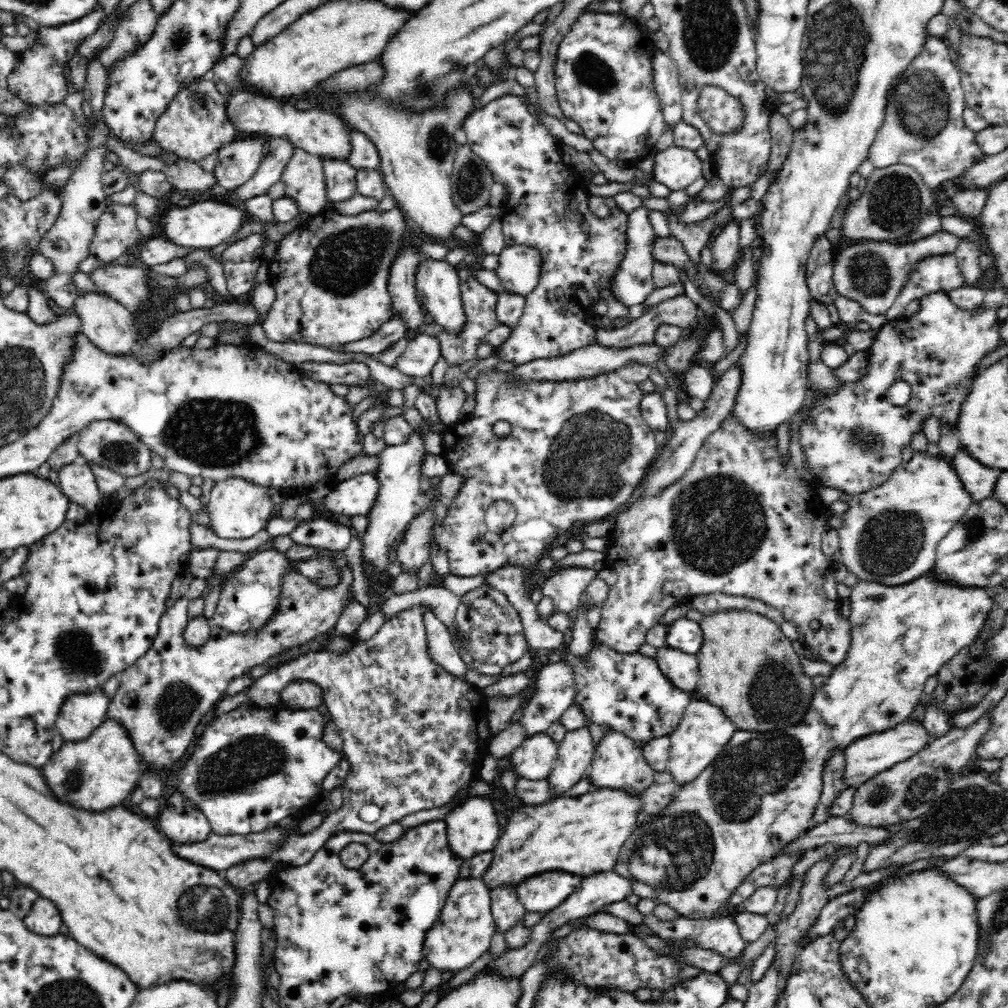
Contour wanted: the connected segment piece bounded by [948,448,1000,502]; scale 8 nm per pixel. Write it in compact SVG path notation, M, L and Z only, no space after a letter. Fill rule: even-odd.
M959 448L956 455L948 458L948 460L950 460L957 478L962 481L964 491L968 492L973 502L993 496L992 488L1000 476L1000 472L994 472L994 468L980 464L964 448Z

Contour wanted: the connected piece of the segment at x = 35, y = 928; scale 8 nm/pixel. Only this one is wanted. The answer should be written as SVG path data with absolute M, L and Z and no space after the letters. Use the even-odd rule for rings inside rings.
M39 896L23 922L28 929L38 935L55 936L63 924L63 919L60 916L60 910L52 900Z

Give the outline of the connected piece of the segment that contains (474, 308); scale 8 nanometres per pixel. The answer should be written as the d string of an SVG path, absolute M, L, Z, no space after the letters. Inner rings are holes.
M472 274L468 280L460 283L463 307L467 316L467 323L464 330L459 336L450 336L446 331L441 330L437 339L441 344L441 356L446 359L446 365L448 367L457 366L458 368L465 362L474 360L477 357L477 348L483 344L482 340L486 335L494 330L497 326L500 326L500 321L497 319L496 306L499 295L496 292L492 292L478 282L475 274Z

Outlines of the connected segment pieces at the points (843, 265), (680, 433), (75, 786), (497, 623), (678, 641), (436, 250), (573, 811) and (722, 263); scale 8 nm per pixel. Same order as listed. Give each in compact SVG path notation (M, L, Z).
M941 230L914 243L861 240L841 250L834 263L834 286L837 292L859 302L868 314L883 316L894 304L898 292L908 281L914 264L926 256L955 254L960 239Z
M735 364L721 374L714 384L710 396L705 400L703 409L697 412L697 415L689 421L682 421L679 418L676 409L679 402L677 396L675 396L673 390L666 389L663 399L666 403L666 410L668 410L669 426L672 429L670 432L671 439L666 448L660 449L656 464L652 466L651 474L643 482L642 490L639 492L637 499L646 495L656 495L657 491L661 490L660 488L666 488L668 484L678 481L692 467L692 462L696 459L697 452L702 448L704 440L710 434L717 432L722 422L731 415L738 388L740 388L740 369Z
M106 718L86 740L64 742L40 770L44 782L58 801L93 813L122 805L137 788L144 767L128 739L128 733L116 721Z
M488 584L473 588L461 596L456 622L457 628L469 640L469 647L460 649L458 641L453 639L455 647L458 648L462 660L478 672L498 675L504 666L522 658L528 648L518 609L503 592Z
M682 617L669 625L667 646L686 654L696 654L703 647L703 642L703 628L698 621Z
M396 205L392 210L386 210L386 212L376 212L376 210L364 210L360 214L354 214L354 216L344 216L337 213L335 210L322 210L316 215L308 216L305 220L302 220L301 224L296 227L292 233L289 233L279 244L276 246L276 253L273 259L273 272L271 276L271 285L276 291L276 300L270 307L268 317L262 323L266 338L272 342L302 342L306 344L314 344L329 348L330 350L336 350L340 344L346 344L346 342L354 342L354 340L362 340L372 336L384 323L387 323L392 316L395 315L393 302L388 292L389 276L391 273L392 263L395 258L408 247L416 249L420 253L420 262L418 266L426 259L444 261L446 254L448 254L449 248L446 245L438 243L424 242L420 236L417 236L410 225L410 221L403 213L403 210Z
M610 788L596 790L579 797L558 797L544 804L519 804L509 812L507 826L496 846L490 850L492 860L479 879L488 892L498 887L515 887L536 874L548 871L564 871L570 874L590 876L602 871L612 871L620 848L632 832L637 830L636 818L643 808L640 796Z
M731 220L720 226L712 237L710 247L714 251L713 270L722 272L728 268L736 254L738 253L738 244L740 240L740 227L738 220Z

